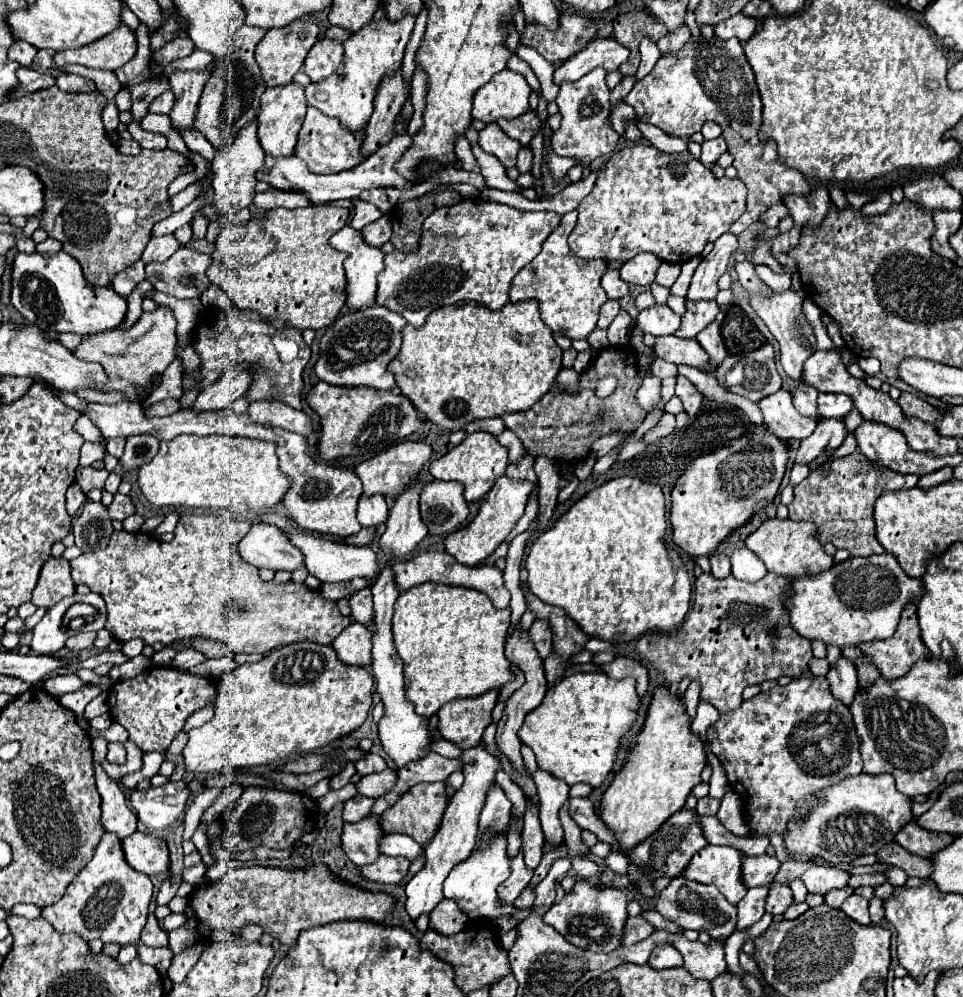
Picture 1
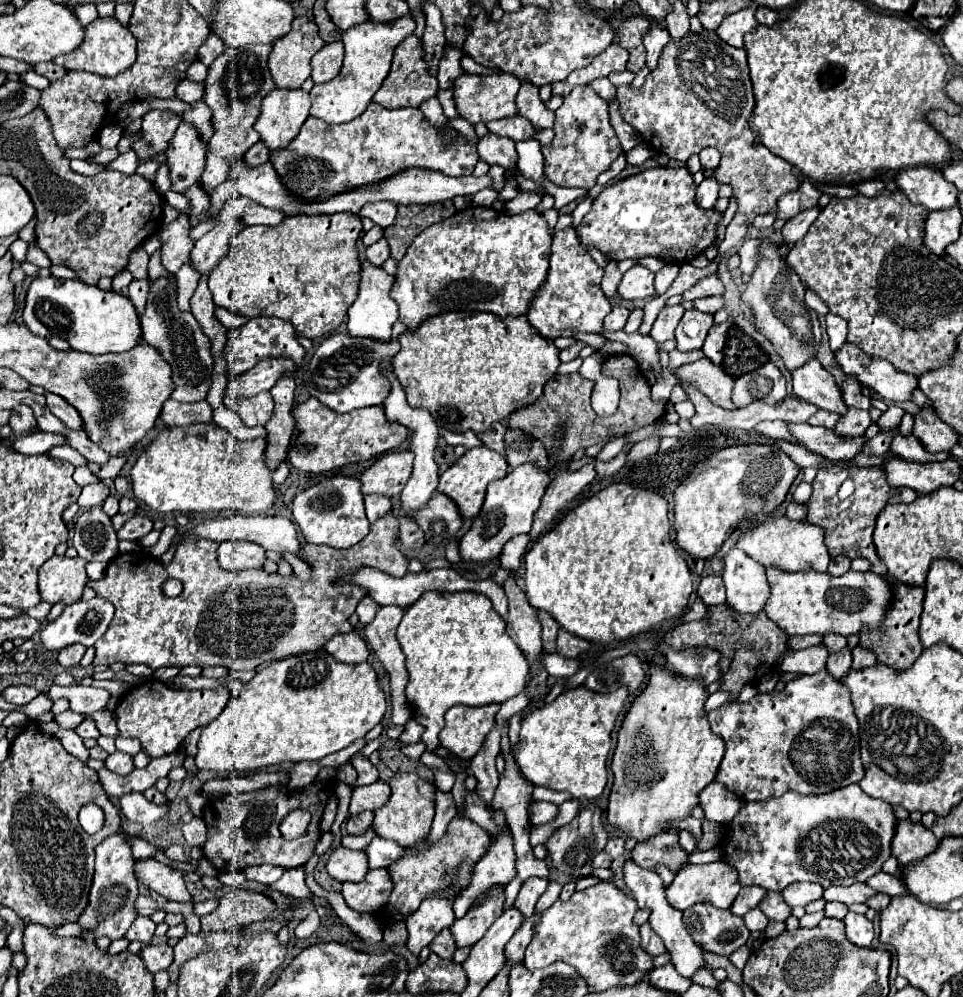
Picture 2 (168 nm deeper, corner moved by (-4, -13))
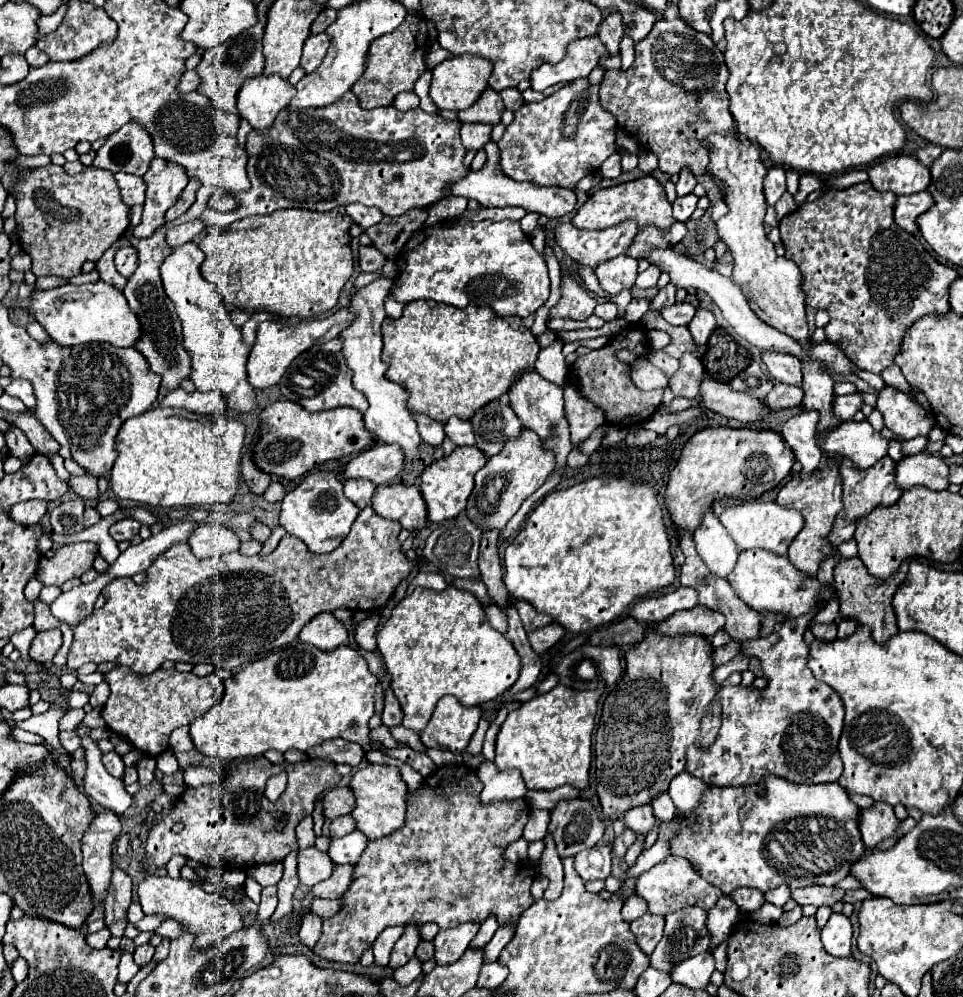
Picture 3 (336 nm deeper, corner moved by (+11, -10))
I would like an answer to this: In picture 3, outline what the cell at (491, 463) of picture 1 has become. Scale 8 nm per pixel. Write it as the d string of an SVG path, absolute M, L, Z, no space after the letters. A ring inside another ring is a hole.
M476 446L456 448L450 456L432 462L420 476L420 494L428 508L428 522L444 522L456 518L466 508L466 500L474 488L474 474L486 464L486 456Z

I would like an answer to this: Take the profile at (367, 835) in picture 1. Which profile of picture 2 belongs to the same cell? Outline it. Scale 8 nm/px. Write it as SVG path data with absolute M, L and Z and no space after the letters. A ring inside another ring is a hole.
M343 845L337 847L327 861L327 873L337 881L363 881L367 871L369 863L365 851L353 851Z

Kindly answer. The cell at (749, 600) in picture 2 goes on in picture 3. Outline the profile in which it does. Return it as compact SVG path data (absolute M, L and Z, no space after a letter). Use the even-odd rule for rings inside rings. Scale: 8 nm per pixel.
M706 510L700 526L694 530L694 542L704 564L720 578L726 578L736 566L738 546L722 528L712 510Z

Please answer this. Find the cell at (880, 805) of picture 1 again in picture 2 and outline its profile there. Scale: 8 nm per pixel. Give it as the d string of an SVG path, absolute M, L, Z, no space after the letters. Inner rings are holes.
M847 785L827 795L799 795L795 791L787 791L787 795L765 803L743 803L731 823L733 839L729 835L729 825L725 829L723 855L725 861L739 871L741 885L761 885L769 891L781 891L795 881L813 881L823 887L853 885L879 873L883 861L891 857L895 825L897 817L893 807L885 801L871 799L859 785Z

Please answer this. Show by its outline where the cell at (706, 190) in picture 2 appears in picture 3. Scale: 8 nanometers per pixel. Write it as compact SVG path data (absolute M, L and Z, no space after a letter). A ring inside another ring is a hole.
M688 194L688 196L678 198L674 202L674 206L672 206L674 208L674 218L678 222L686 222L692 216L692 212L696 210L696 202L698 202L698 198L694 194Z

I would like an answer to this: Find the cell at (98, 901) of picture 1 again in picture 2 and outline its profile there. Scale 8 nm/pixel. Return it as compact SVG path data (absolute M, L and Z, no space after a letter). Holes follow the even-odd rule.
M111 835L103 843L97 845L95 849L95 875L93 875L93 885L89 893L89 903L83 909L83 913L77 917L77 925L83 927L87 937L99 939L99 937L109 937L111 941L125 937L133 921L137 919L137 909L135 901L139 897L137 891L137 879L133 875L133 855L131 847L127 845L125 835Z

